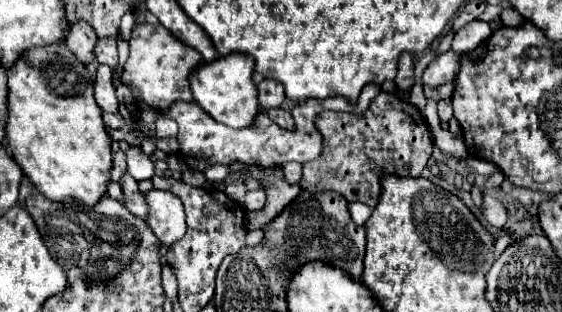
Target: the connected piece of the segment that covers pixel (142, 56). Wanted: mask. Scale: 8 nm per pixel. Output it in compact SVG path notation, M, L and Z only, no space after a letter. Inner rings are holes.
M138 24L130 34L130 56L120 72L120 82L128 88L138 88L142 98L152 108L168 108L176 100L192 102L192 92L188 86L188 74L202 62L202 56L176 40L162 24Z

